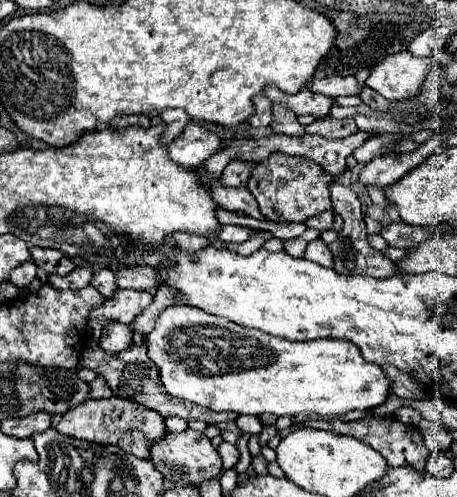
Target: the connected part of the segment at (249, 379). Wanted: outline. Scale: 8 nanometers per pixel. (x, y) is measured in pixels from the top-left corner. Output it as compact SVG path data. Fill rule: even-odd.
M172 307L162 311L158 323L150 335L144 337L150 351L150 359L160 367L160 379L166 391L178 399L204 405L212 411L226 411L238 415L262 415L274 413L298 415L344 415L348 411L372 411L386 403L392 393L392 381L382 371L380 365L366 363L354 347L354 343L344 339L316 339L294 343L280 337L270 337L264 331L248 329L218 315L208 315L198 307Z

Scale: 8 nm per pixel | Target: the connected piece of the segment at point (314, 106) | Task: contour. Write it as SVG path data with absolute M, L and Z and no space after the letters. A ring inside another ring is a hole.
M266 87L264 95L268 99L272 99L274 103L284 103L288 105L296 115L312 115L316 119L322 119L330 113L330 107L334 103L334 99L326 97L326 95L318 95L314 91L310 91L308 87L304 87L304 91L290 95L280 91L278 87Z

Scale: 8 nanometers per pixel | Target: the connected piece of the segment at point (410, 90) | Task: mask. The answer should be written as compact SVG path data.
M410 51L388 55L372 69L366 85L392 103L406 101L422 93L424 83L432 73L432 63L434 59L414 57Z

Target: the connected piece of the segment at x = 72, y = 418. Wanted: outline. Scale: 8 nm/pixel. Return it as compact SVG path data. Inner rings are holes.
M110 397L110 399L86 399L84 403L66 411L56 425L62 435L94 441L98 445L116 445L126 453L136 455L138 459L150 461L150 445L166 437L166 423L158 411L152 411L144 405L138 405L130 399Z

